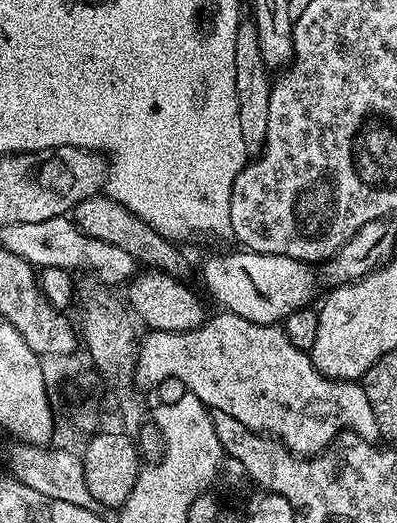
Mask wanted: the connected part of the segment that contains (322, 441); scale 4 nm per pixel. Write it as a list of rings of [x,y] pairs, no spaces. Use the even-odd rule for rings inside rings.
[[[228,311],[218,312],[214,317],[212,314],[198,329],[186,333],[146,332],[146,337],[140,338],[137,347],[136,384],[141,387],[160,387],[170,379],[176,379],[210,410],[218,409],[232,415],[234,419],[239,419],[239,423],[243,423],[243,427],[280,441],[298,457],[310,458],[326,452],[342,436],[340,433],[344,429],[350,429],[353,432],[350,434],[356,435],[362,441],[378,440],[375,411],[371,411],[364,384],[338,381],[322,375],[314,367],[312,356],[306,350],[295,347],[295,343],[287,339],[280,324],[253,323]]]

